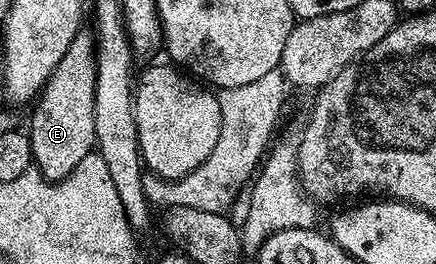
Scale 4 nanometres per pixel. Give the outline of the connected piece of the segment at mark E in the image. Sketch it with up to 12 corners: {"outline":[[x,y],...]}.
{"outline":[[82,29],[41,90],[36,170],[66,179],[94,154],[97,41]]}

